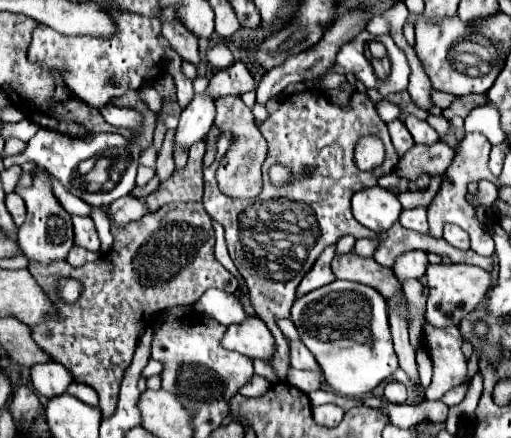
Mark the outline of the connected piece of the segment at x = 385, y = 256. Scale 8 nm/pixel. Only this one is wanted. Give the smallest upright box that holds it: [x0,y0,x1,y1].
[204,90,492,378]

